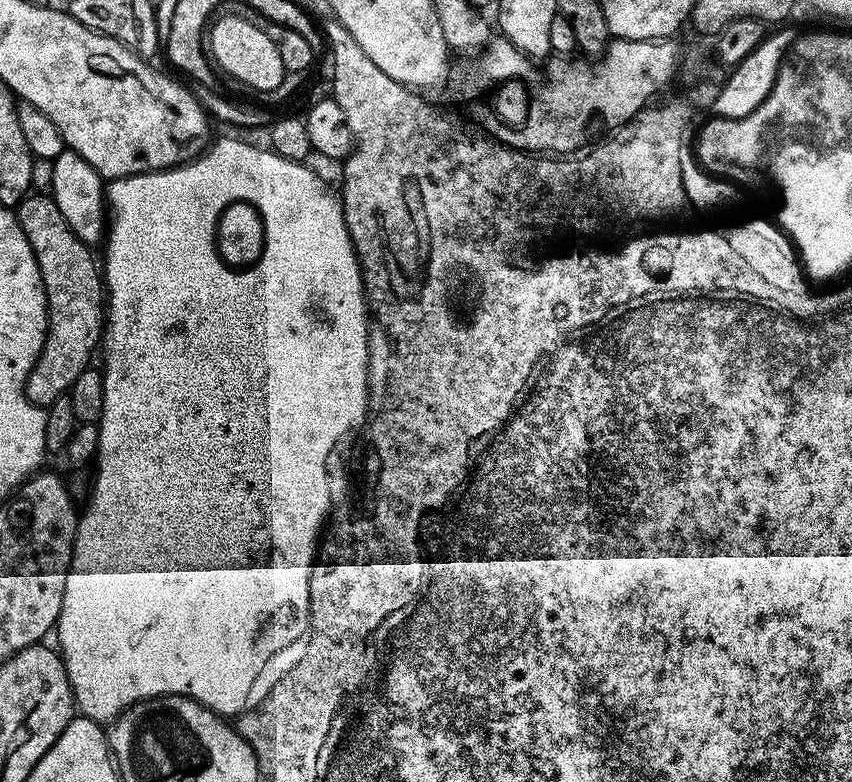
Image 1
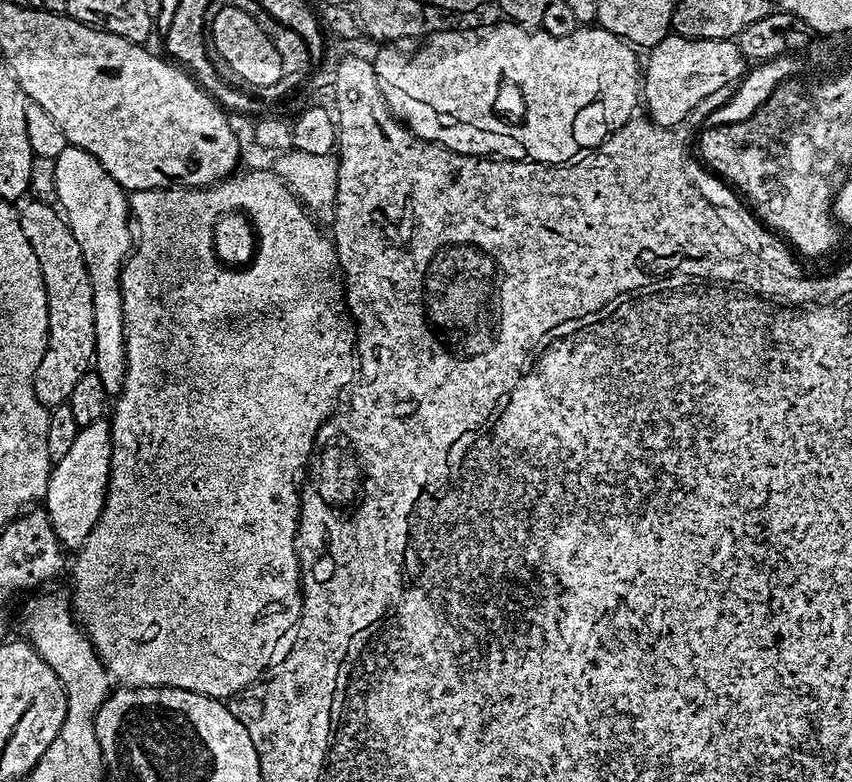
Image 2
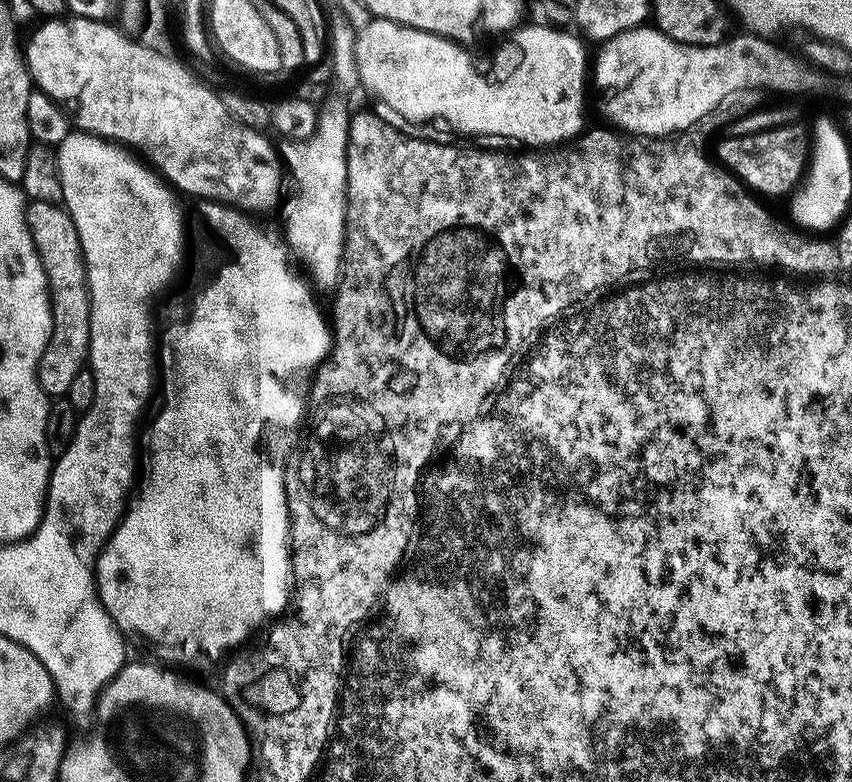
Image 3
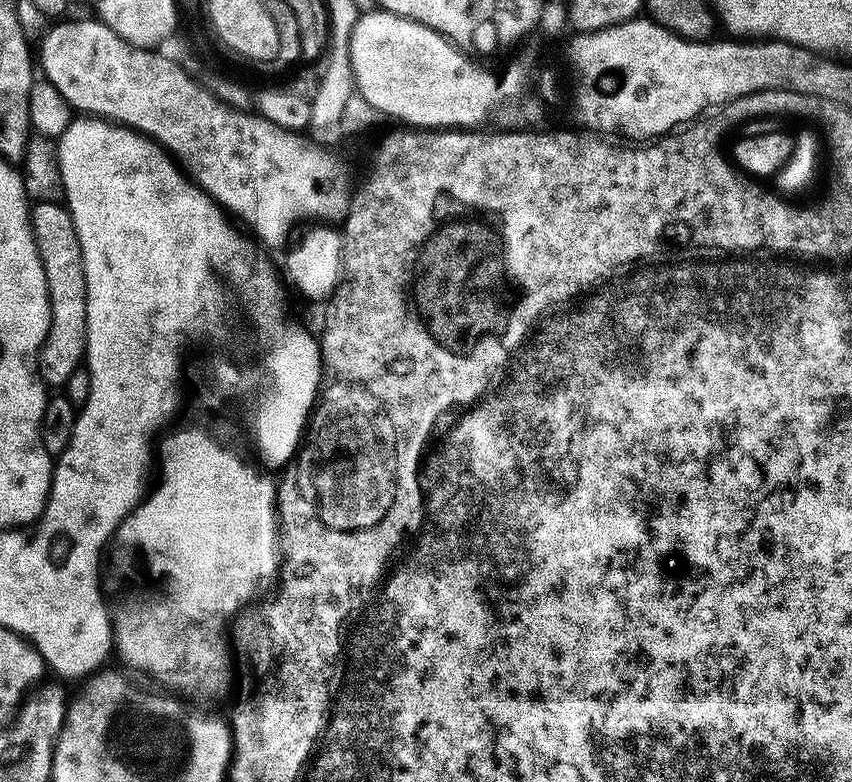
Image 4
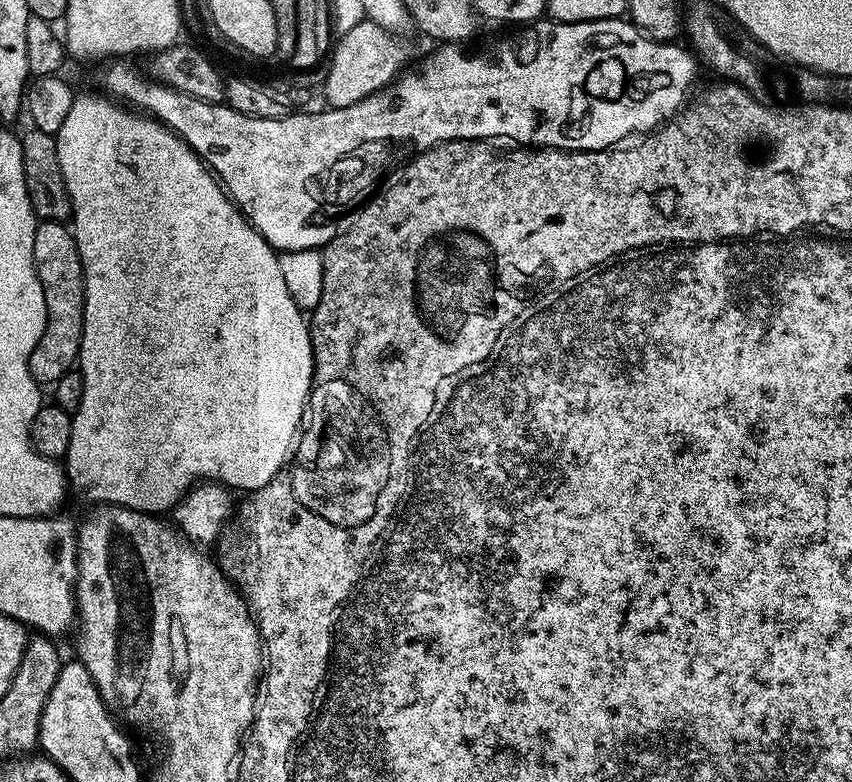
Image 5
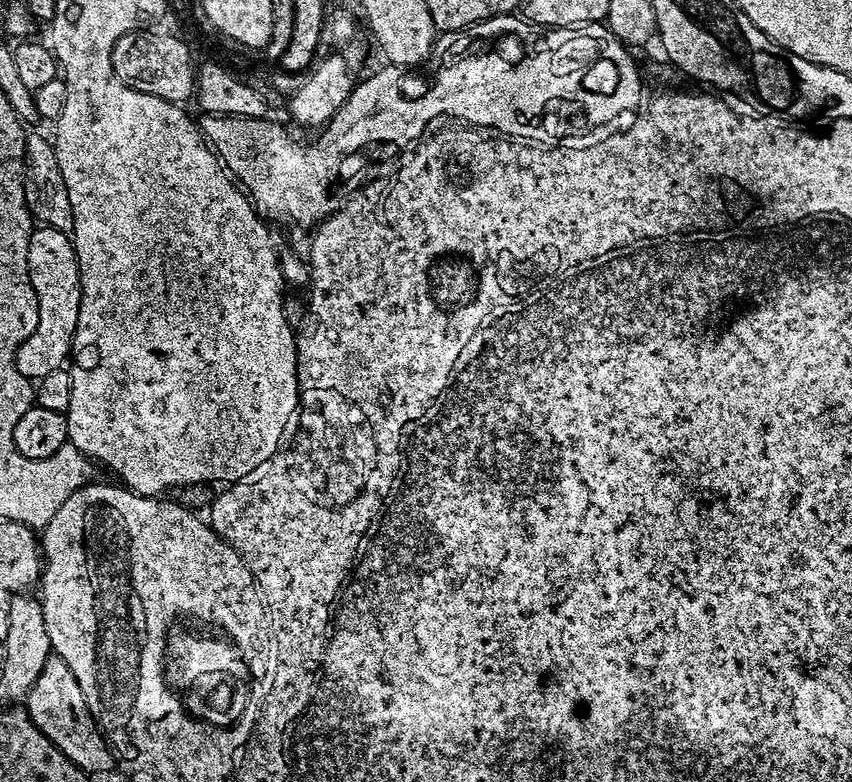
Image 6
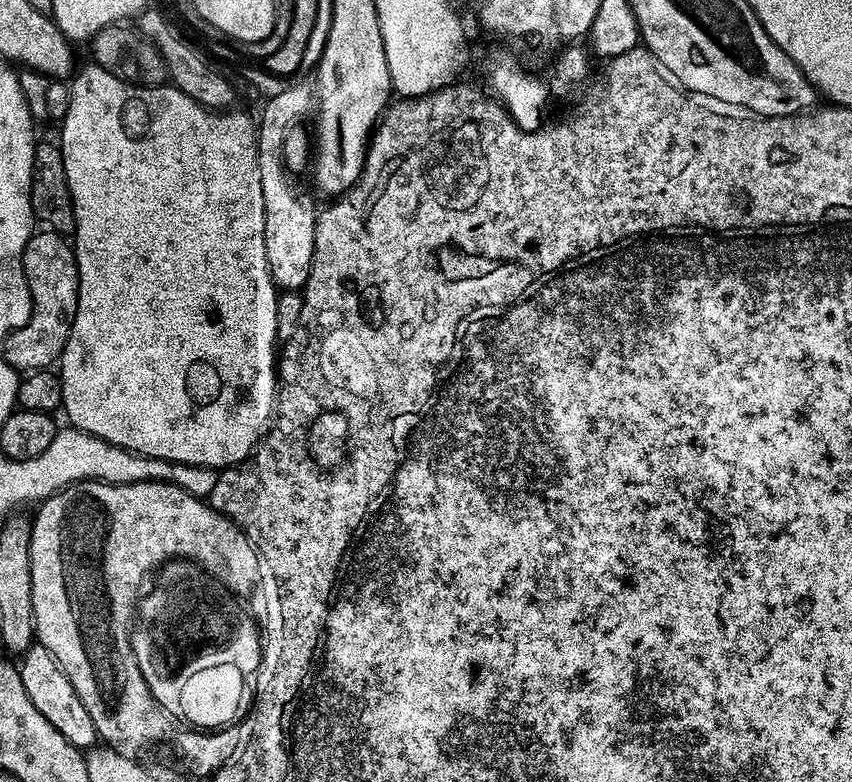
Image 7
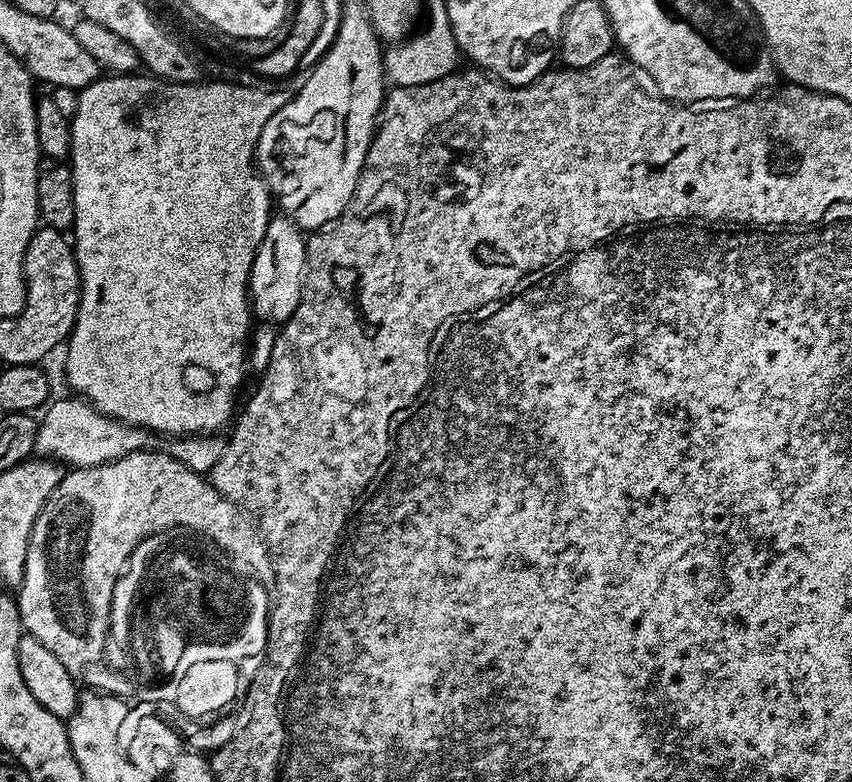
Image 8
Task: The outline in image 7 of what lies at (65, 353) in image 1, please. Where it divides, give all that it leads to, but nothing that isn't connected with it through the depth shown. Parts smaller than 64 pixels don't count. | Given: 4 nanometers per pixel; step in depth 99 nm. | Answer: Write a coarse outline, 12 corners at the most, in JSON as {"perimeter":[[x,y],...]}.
{"perimeter":[[28,239],[26,326],[2,341],[20,374],[59,361],[78,310],[73,245]]}

